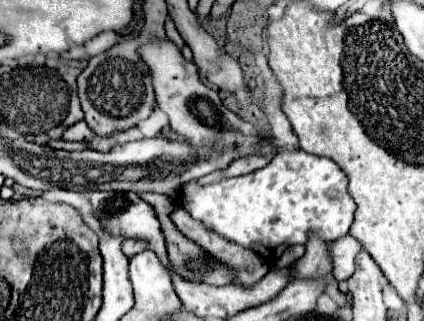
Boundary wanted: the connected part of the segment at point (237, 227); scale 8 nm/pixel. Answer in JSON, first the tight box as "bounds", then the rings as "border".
{"bounds":[176,149,356,263],"border":[[[302,149],[278,153],[266,167],[242,177],[224,177],[208,185],[190,181],[182,187],[176,203],[194,219],[200,219],[206,229],[252,249],[268,263],[292,245],[306,245],[312,231],[322,241],[348,235],[356,211],[356,203],[348,193],[346,173],[332,159],[310,155]]]}

